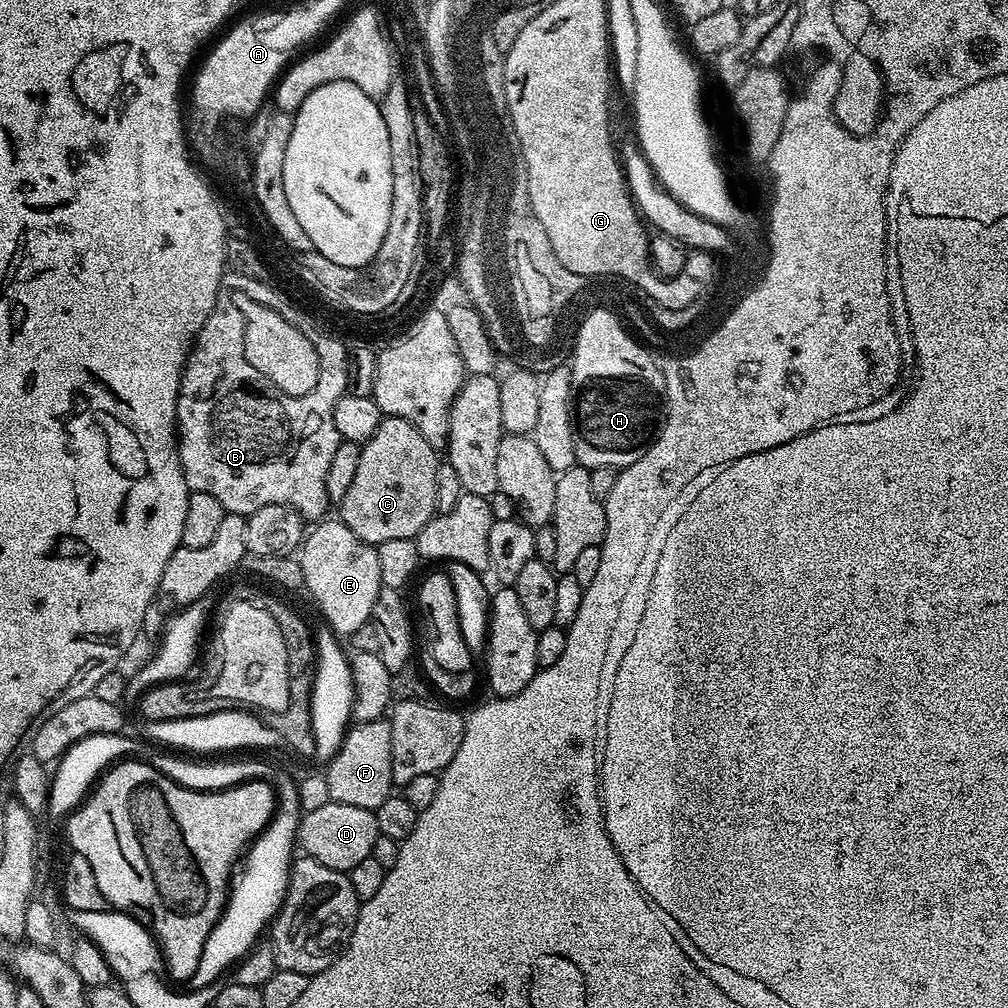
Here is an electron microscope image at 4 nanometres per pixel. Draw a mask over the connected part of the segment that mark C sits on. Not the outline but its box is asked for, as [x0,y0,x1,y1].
[338,416,438,546]

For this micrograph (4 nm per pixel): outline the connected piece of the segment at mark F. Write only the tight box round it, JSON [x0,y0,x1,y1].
[326,718,393,809]

